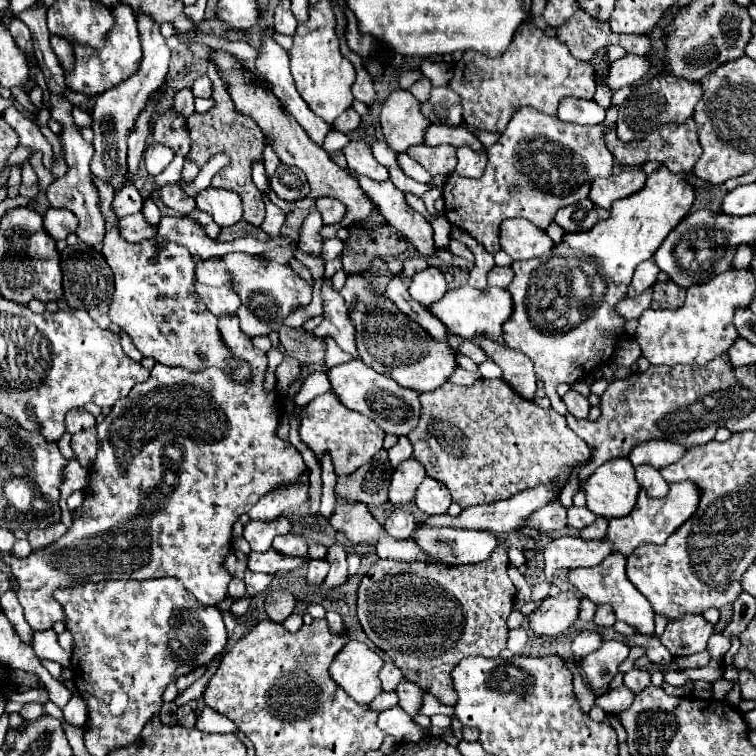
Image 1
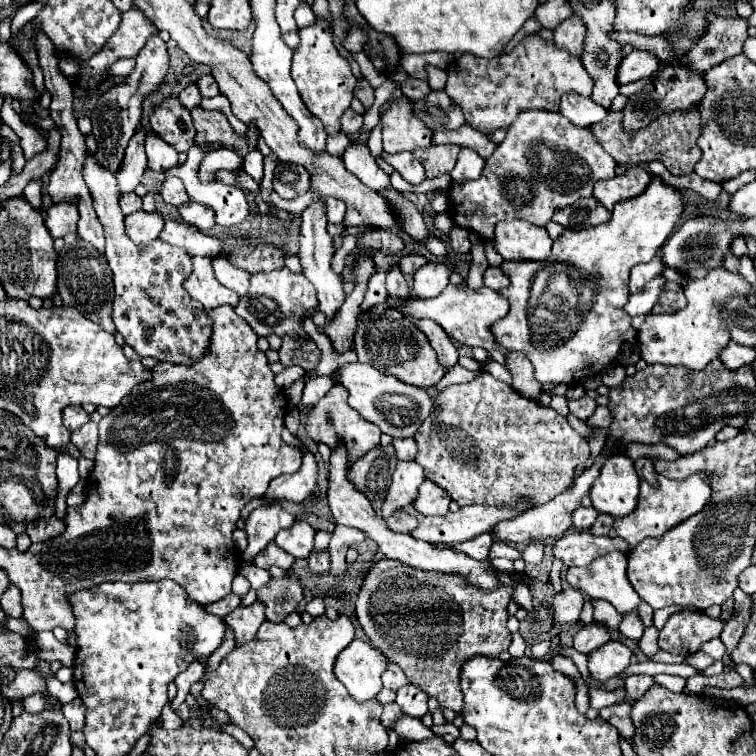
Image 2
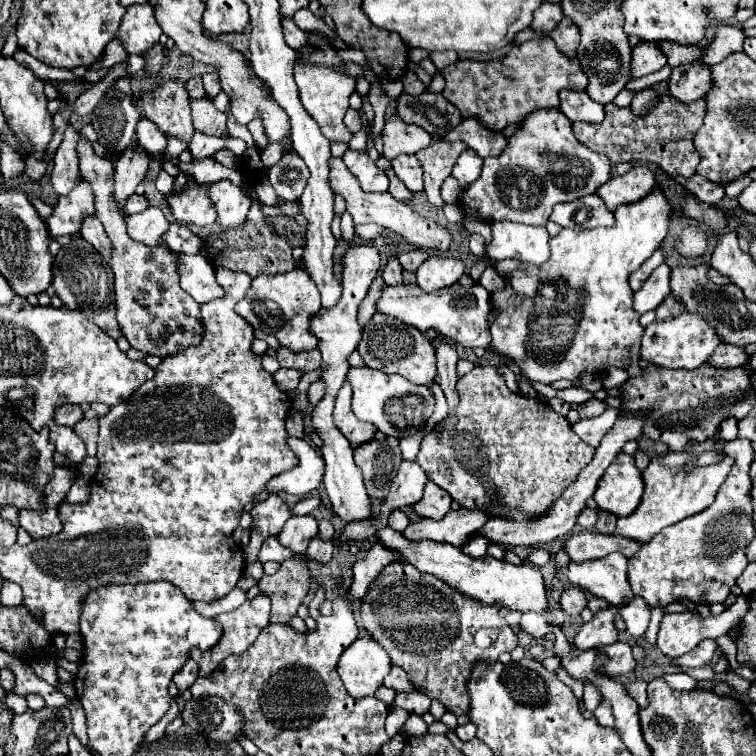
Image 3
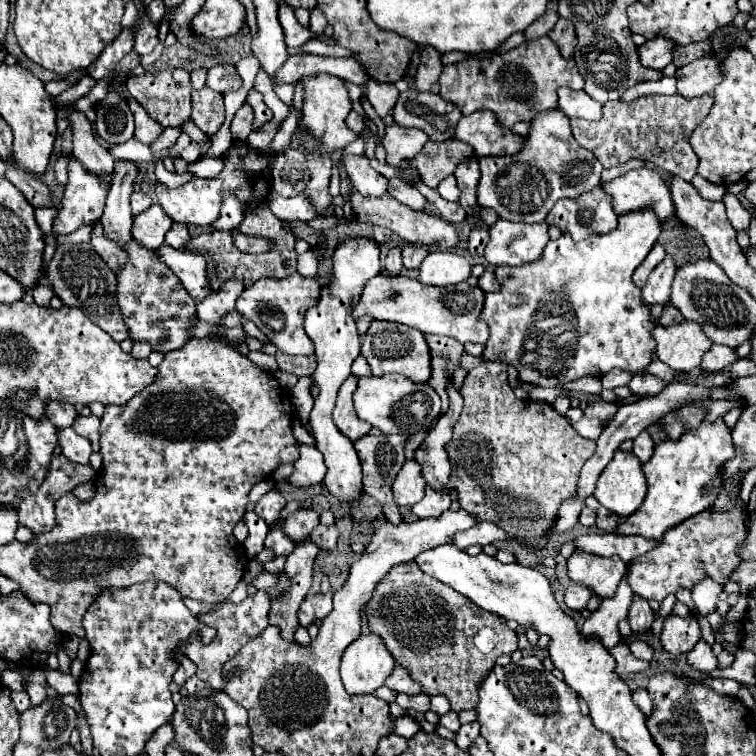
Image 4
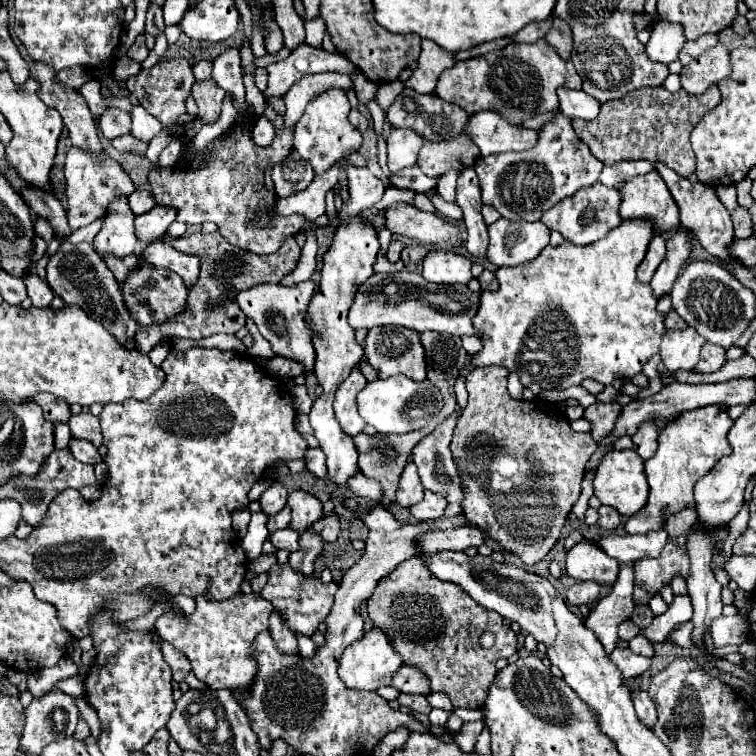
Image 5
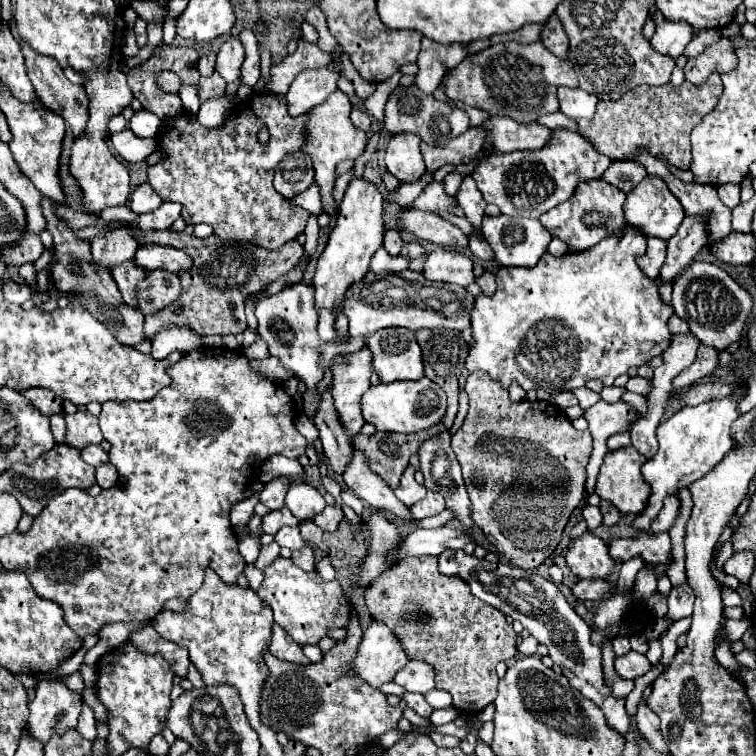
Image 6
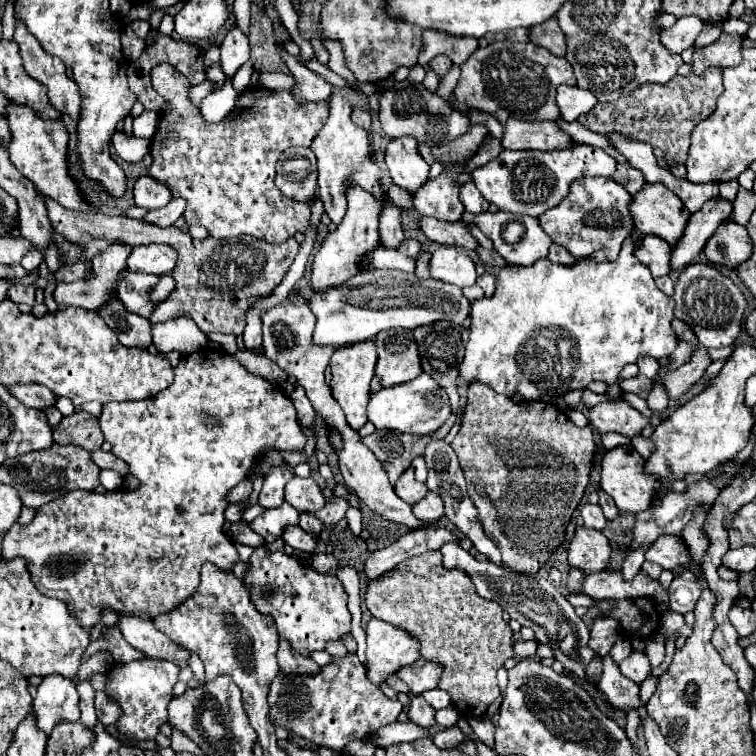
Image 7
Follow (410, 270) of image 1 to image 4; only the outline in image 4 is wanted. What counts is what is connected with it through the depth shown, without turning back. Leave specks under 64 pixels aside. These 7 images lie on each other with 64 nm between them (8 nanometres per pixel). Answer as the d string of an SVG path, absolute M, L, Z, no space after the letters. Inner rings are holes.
M406 246L406 248L402 248L402 262L406 268L418 268L426 254L428 254L428 250L422 246Z

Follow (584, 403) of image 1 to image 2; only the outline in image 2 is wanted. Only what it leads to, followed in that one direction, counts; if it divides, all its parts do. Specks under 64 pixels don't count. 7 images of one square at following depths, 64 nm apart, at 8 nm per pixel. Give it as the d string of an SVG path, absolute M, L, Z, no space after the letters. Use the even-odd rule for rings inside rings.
M582 396L578 400L568 400L568 408L578 418L590 418L590 414L596 408L596 402L590 396Z

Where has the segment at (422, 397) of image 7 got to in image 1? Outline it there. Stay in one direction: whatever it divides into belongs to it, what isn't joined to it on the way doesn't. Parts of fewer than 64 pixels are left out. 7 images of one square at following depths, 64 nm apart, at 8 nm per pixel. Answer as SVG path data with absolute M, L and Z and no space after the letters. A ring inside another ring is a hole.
M350 360L346 364L332 366L326 372L326 376L330 382L330 390L334 390L334 396L338 396L342 406L372 418L386 434L404 436L404 430L406 432L410 430L410 428L406 428L406 424L408 424L406 420L418 418L418 408L420 408L418 392L400 388L392 378L386 378L386 376L374 372L362 360Z

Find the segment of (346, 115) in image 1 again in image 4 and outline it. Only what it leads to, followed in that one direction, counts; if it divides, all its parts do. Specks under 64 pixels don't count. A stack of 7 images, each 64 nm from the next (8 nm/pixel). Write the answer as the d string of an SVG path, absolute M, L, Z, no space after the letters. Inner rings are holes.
M354 110L348 114L346 124L348 124L348 128L350 128L350 130L354 130L356 134L362 134L362 132L364 132L364 128L366 128L366 124L364 124L362 116L358 116Z

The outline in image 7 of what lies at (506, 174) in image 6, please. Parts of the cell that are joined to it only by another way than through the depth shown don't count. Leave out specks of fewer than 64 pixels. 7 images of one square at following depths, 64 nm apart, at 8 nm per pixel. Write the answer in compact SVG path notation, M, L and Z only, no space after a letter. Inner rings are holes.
M574 142L568 148L546 150L546 152L502 150L488 164L476 168L472 180L476 188L484 192L482 196L490 204L496 204L502 212L528 214L538 218L568 196L570 184L574 180L582 176L610 176L614 170L616 170L616 160L608 156L602 148Z

